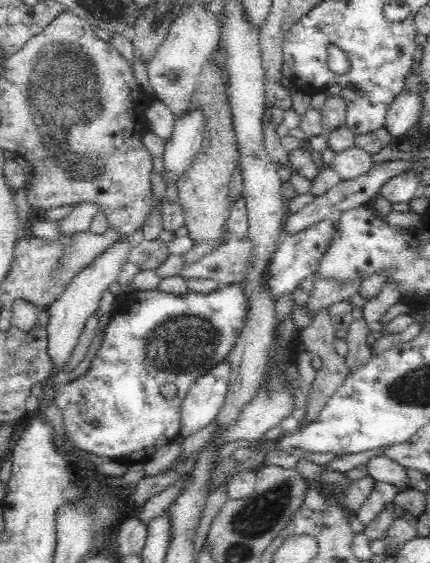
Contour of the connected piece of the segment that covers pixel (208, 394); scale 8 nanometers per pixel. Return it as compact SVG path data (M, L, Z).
M228 358L198 378L185 394L180 408L178 437L183 442L195 432L210 426L225 403L231 364Z

